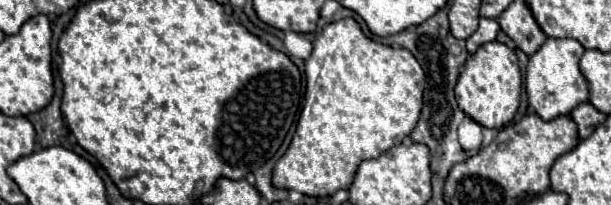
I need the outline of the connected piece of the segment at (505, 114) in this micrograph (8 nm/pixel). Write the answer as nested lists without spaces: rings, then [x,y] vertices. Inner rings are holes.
[[[488,42],[476,50],[476,54],[468,56],[464,72],[456,84],[456,102],[462,112],[474,118],[480,126],[486,128],[504,128],[512,122],[518,106],[520,106],[520,90],[522,76],[518,68],[518,58],[512,48],[500,42]]]

